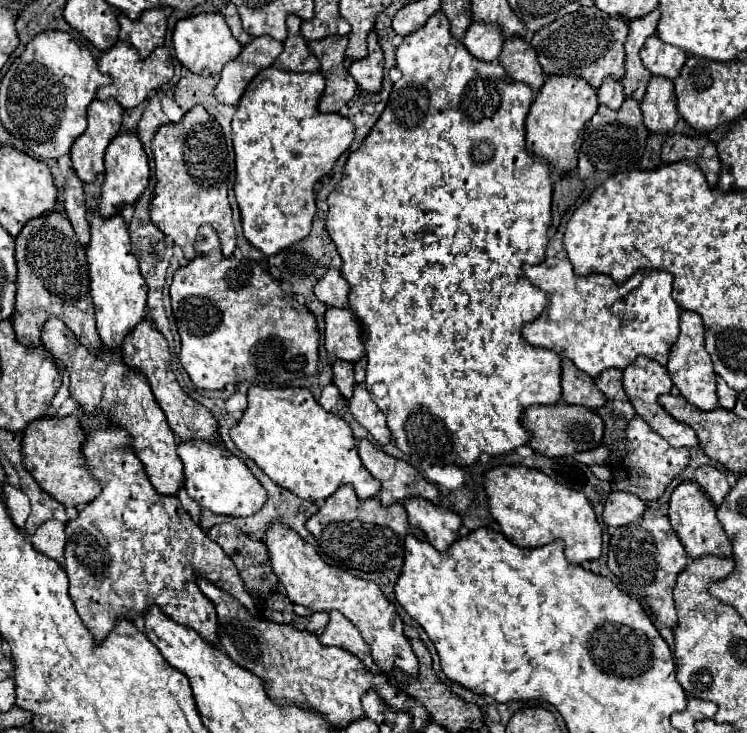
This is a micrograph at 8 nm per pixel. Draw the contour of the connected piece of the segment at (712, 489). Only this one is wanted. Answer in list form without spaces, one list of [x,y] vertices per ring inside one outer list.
[[[699,467],[695,471],[695,481],[701,485],[701,489],[709,495],[709,499],[719,507],[725,499],[725,495],[729,493],[729,483],[723,471],[715,469],[715,467]]]

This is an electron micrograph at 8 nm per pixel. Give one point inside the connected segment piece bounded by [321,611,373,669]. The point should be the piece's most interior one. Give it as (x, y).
(340, 632)

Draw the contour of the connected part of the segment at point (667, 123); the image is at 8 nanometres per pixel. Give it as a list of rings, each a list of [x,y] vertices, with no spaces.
[[[651,77],[649,89],[641,101],[643,123],[651,133],[667,133],[679,121],[673,81]]]

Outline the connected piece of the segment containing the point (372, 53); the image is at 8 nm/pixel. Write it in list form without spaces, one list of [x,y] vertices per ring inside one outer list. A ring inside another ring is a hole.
[[[373,29],[369,31],[369,37],[367,37],[367,49],[369,49],[369,55],[357,63],[351,63],[349,73],[353,75],[353,79],[361,89],[369,93],[377,93],[383,81],[383,51],[379,47],[377,35]]]

